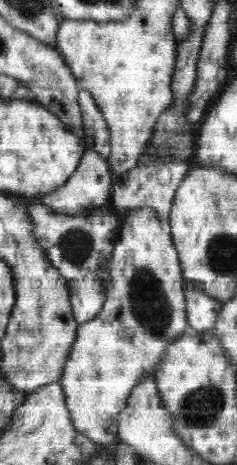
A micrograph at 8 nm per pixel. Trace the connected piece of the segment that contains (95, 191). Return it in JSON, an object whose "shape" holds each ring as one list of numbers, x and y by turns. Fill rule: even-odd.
{"shape":[[89,147,82,156,74,176,66,181,66,184,59,186,56,192,38,196,42,205,48,206,52,211,64,215,86,215,93,213,102,205,111,201,112,184,114,173,111,171,109,162,100,153,91,150]]}

